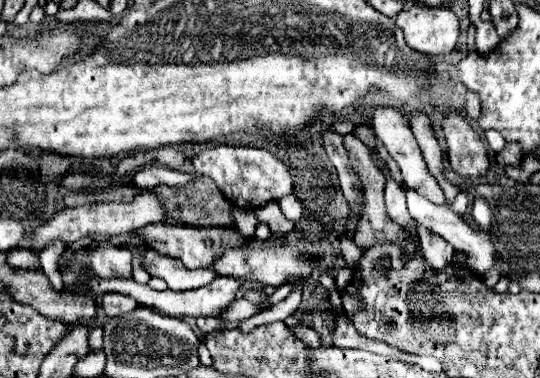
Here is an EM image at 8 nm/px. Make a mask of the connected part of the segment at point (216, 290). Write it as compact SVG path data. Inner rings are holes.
M92 278L90 280L90 292L98 294L98 292L120 292L120 294L128 294L132 296L140 306L146 306L154 312L160 312L160 314L168 314L168 316L214 316L222 310L226 310L234 298L236 298L236 292L242 288L244 282L240 280L234 280L234 278L216 278L212 284L208 284L208 288L196 288L196 290L184 290L184 292L174 292L174 290L164 290L164 292L156 292L152 288L148 288L146 284L138 284L134 280L124 280L124 278L116 278L116 280L98 280L98 278Z

